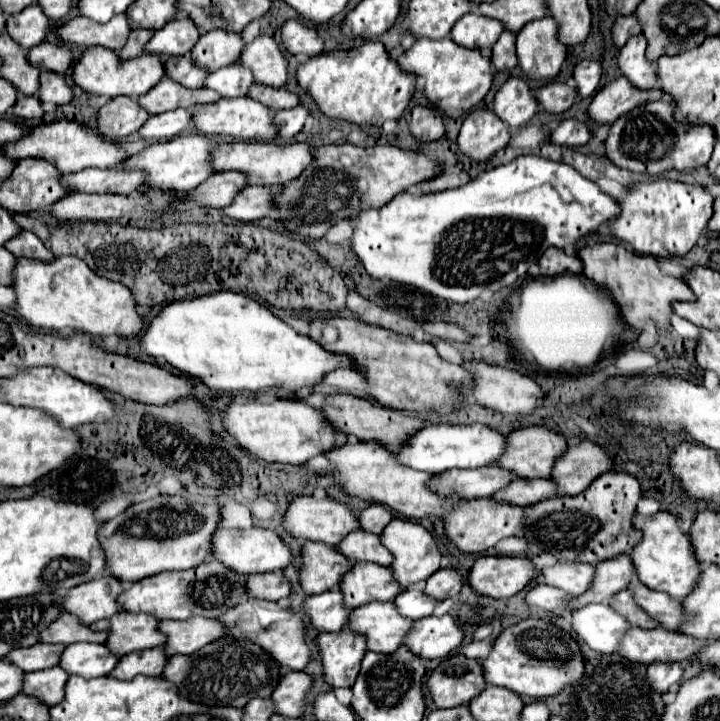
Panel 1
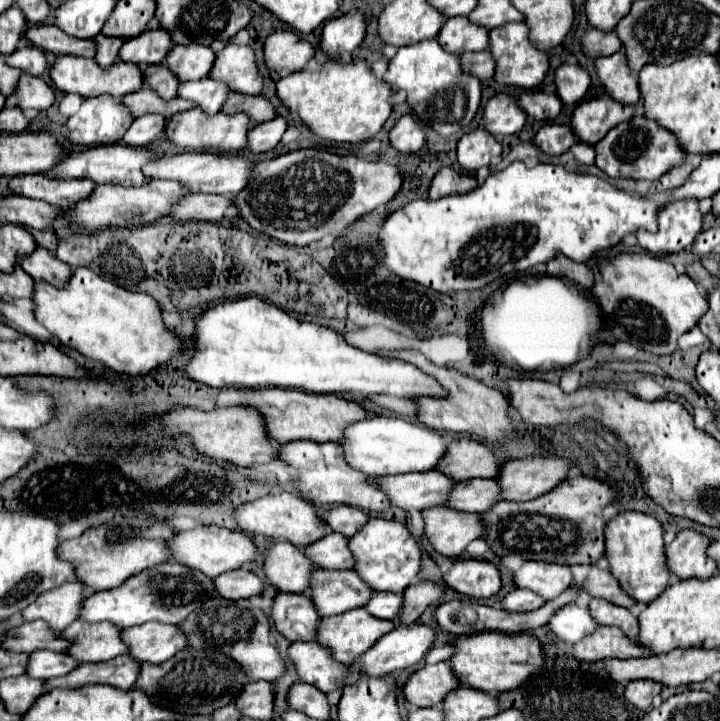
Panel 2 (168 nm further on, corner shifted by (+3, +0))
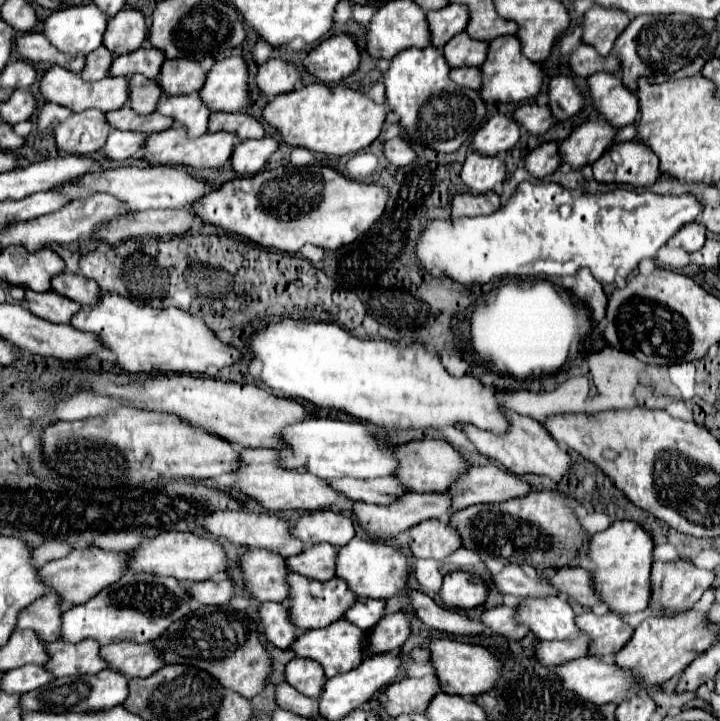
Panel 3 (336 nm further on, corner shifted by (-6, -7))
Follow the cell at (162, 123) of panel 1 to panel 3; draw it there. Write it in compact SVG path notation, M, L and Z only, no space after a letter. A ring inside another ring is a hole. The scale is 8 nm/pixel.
M112 130L108 136L108 142L104 146L104 156L108 160L126 160L126 158L138 158L140 150L144 148L144 138L148 134L132 134L122 130Z

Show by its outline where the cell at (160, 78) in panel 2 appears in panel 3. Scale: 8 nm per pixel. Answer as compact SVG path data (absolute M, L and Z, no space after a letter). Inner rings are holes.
M142 74L130 76L130 106L138 114L152 114L156 110L156 102L164 92L160 90L158 80L144 78Z

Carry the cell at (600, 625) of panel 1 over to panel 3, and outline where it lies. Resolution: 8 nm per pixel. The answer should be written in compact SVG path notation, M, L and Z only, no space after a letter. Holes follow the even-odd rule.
M526 598L518 604L516 620L526 624L540 640L576 638L576 614L566 598Z

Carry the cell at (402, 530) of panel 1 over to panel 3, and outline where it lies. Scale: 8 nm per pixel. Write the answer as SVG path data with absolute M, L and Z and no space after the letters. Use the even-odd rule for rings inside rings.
M352 538L346 546L338 548L338 558L336 558L336 576L344 578L350 586L350 590L360 596L360 598L382 598L388 600L408 586L408 576L410 576L412 564L408 556L398 550L396 546L390 546L380 540L370 540L370 538Z

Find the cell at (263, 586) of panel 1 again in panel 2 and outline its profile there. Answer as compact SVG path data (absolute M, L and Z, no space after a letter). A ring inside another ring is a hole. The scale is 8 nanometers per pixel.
M247 569L227 571L227 573L219 575L219 577L215 577L213 585L215 585L215 591L221 597L231 599L231 601L255 597L263 589L263 581L257 575L253 575L251 571L247 571Z

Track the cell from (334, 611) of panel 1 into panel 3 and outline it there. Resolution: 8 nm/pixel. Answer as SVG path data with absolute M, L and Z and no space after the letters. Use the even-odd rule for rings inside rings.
M262 602L260 604L260 620L264 626L264 634L272 640L274 646L286 650L300 636L300 628L296 628L290 620L288 608L278 602Z

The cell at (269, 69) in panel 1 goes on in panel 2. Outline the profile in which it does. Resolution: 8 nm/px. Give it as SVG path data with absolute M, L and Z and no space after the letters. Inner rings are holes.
M227 43L227 47L217 53L209 77L227 83L231 91L243 95L259 95L263 89L263 77L257 71L255 53L249 45Z

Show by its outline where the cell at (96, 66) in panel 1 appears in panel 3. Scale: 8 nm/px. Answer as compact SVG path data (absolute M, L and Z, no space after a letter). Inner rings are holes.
M52 66L44 74L44 78L40 82L40 90L48 102L68 106L74 112L82 112L88 108L98 108L102 112L110 112L110 110L118 110L120 106L124 106L128 102L128 78L106 76L100 82L84 82L84 78L80 78L80 74L64 70L62 66Z

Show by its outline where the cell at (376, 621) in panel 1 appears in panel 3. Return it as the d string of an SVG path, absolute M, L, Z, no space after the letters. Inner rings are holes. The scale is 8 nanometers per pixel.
M342 618L342 620L332 622L326 628L316 628L316 630L308 630L308 632L300 634L300 638L296 638L296 642L290 646L290 650L296 652L296 656L318 660L324 666L326 678L332 678L338 672L348 672L348 670L356 668L364 660L366 646L368 646L366 640L368 640L366 630L360 630L358 626L352 626L352 622Z

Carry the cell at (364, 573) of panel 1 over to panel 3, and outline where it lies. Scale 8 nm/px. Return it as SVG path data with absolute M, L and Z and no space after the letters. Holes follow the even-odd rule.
M290 572L286 580L288 580L292 592L290 592L288 600L284 602L284 606L290 608L292 622L300 630L314 630L314 628L322 628L322 626L328 626L328 624L340 620L344 610L348 610L348 606L352 606L352 602L358 600L356 594L352 594L348 590L348 582L344 582L342 578L332 578L328 582L320 582L320 580L312 580L312 578L300 576L296 572Z

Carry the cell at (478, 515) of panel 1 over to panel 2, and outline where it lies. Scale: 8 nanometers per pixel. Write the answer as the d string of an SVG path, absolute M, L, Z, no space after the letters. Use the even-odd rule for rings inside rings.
M437 505L421 511L421 517L425 523L425 537L431 547L445 557L459 557L465 547L483 533L477 513L459 513Z

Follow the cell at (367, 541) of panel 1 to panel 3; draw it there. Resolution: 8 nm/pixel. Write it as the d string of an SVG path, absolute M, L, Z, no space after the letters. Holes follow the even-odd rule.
M328 544L306 548L302 554L286 558L288 570L314 580L330 580L336 576L336 548Z

